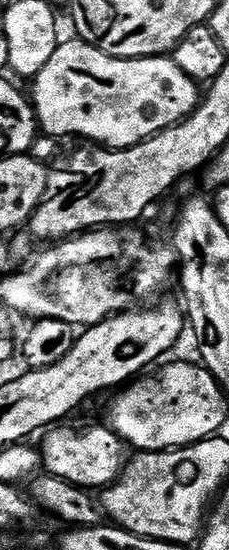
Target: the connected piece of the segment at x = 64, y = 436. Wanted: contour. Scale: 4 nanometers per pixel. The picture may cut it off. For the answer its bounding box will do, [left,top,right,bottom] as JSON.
[39,426,130,490]

